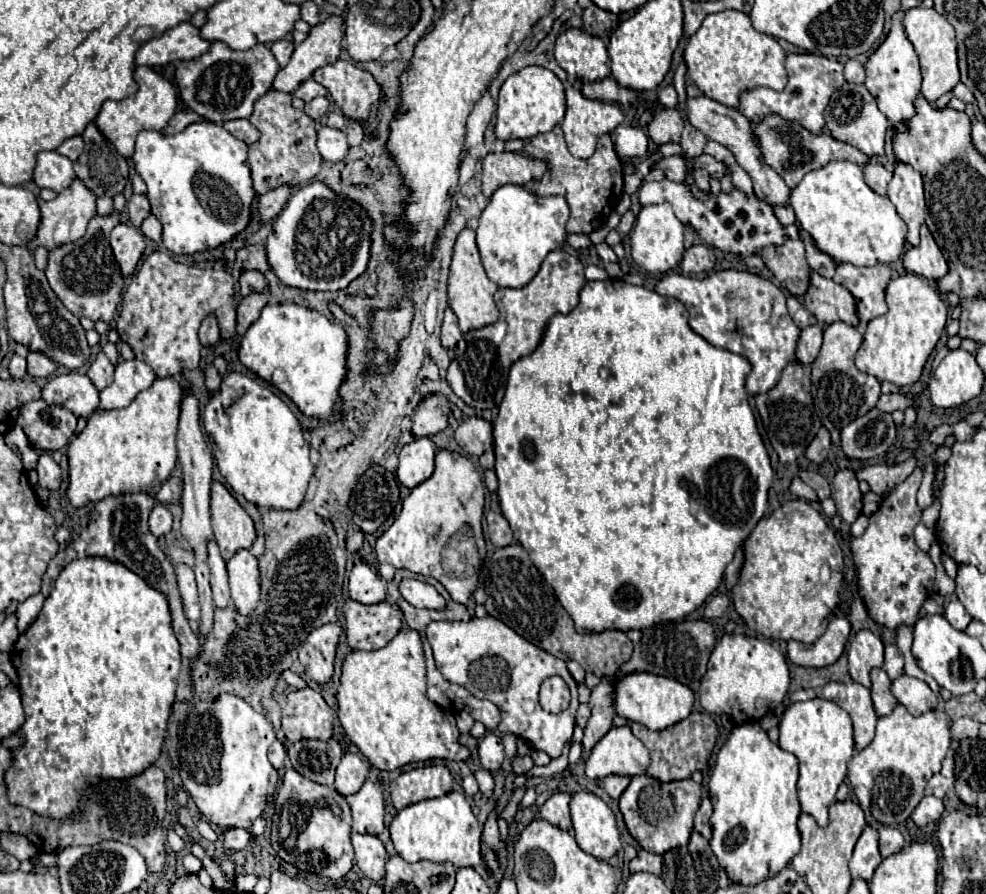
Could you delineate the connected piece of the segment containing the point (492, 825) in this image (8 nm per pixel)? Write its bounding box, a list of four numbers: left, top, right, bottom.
[484,808,506,870]

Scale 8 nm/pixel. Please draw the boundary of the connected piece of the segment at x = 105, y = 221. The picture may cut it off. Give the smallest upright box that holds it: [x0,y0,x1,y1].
[46,210,124,322]

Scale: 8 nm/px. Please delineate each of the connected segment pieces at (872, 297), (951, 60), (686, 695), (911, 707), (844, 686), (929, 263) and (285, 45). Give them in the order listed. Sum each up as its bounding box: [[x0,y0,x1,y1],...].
[[834,264,892,328],[904,8,960,104],[616,674,694,730],[892,674,938,716],[824,682,876,752],[902,226,948,282],[270,38,296,66]]

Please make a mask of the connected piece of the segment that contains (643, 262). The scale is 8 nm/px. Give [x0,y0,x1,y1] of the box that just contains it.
[630,202,684,274]

